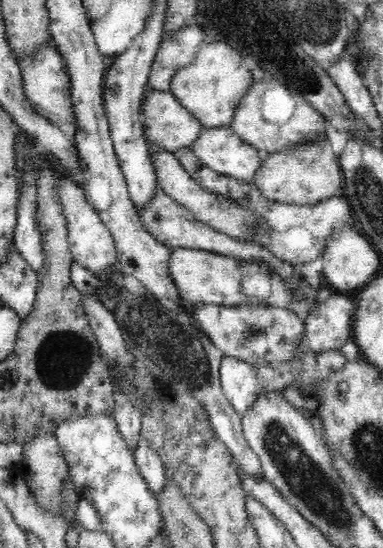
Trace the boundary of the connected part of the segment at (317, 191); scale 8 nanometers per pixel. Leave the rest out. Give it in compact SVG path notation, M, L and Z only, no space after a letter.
M326 134L318 140L307 140L294 149L274 152L262 160L254 180L261 195L280 204L313 205L336 194L344 186L339 157L332 151Z

